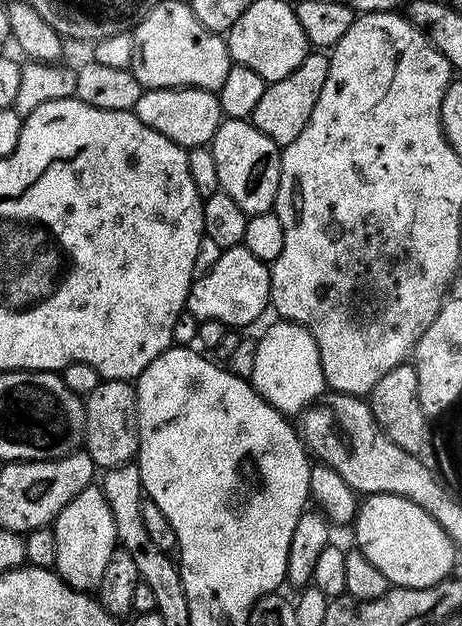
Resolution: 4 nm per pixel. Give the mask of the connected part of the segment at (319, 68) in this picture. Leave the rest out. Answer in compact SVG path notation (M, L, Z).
M314 50L286 78L267 83L260 102L256 102L252 117L256 130L268 134L268 138L275 140L279 146L291 144L300 130L304 130L308 118L312 118L316 98L320 98L320 90L324 90L324 78L328 78L329 65L329 55L325 51Z

